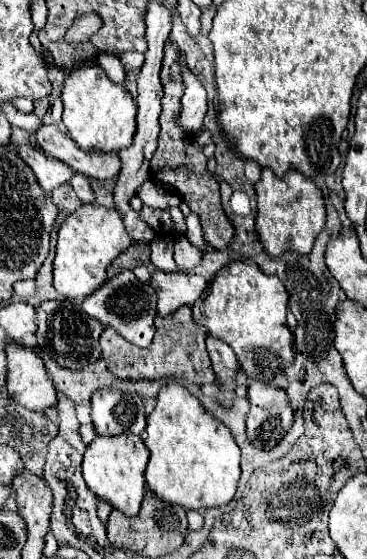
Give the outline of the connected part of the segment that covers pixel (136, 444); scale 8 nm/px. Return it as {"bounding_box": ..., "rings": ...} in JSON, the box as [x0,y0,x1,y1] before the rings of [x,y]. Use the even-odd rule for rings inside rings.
{"bounding_box":[82,435,148,517],"rings":[[[116,435],[116,437],[96,437],[84,455],[82,461],[82,475],[86,479],[88,489],[100,499],[110,503],[112,509],[118,509],[126,517],[136,517],[140,511],[140,503],[146,493],[144,471],[148,465],[148,449],[142,439]]]}

